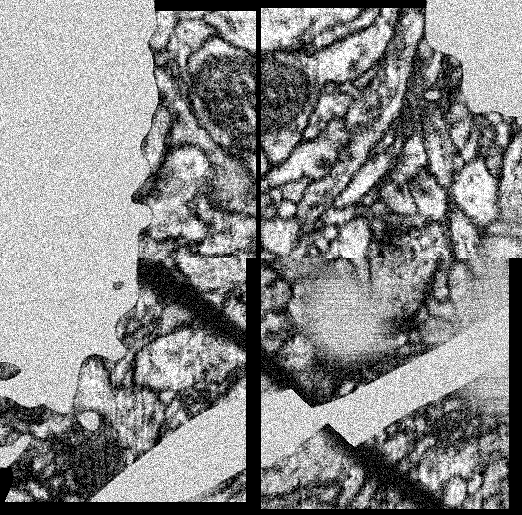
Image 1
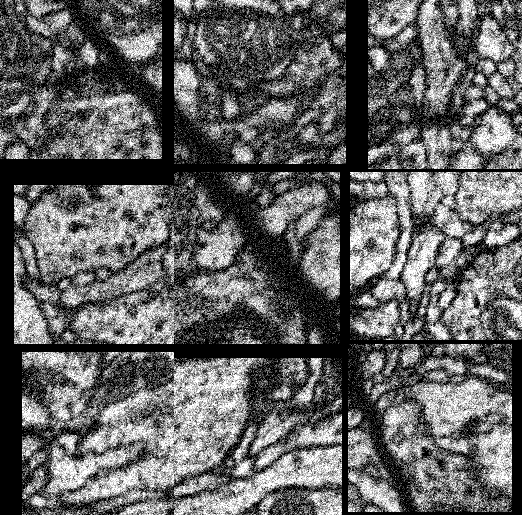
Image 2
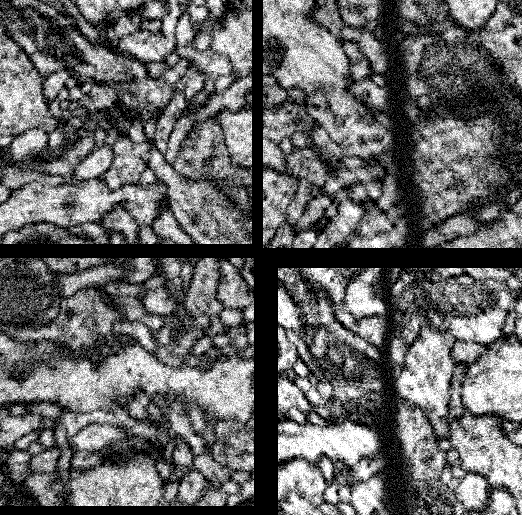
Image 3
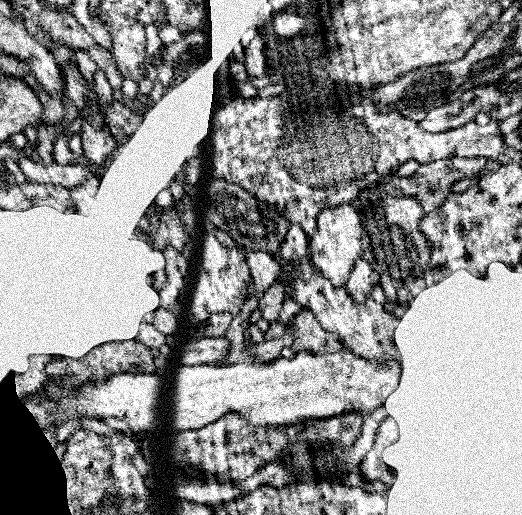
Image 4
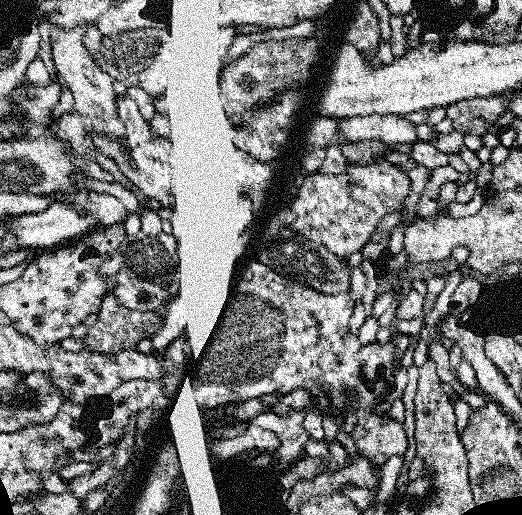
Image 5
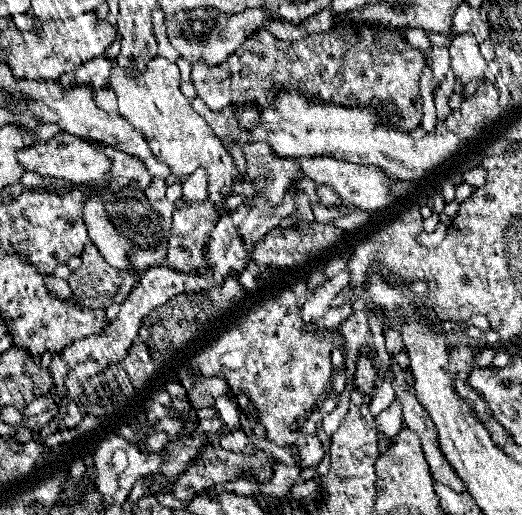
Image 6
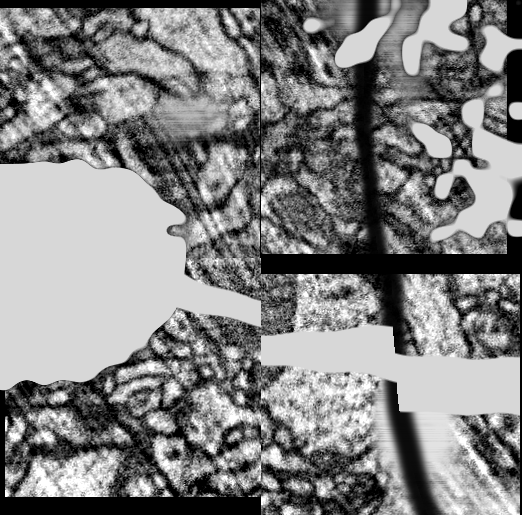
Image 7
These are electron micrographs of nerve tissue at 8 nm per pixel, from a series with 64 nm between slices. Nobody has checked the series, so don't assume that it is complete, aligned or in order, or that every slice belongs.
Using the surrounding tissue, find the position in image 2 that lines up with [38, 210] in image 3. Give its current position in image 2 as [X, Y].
[293, 476]

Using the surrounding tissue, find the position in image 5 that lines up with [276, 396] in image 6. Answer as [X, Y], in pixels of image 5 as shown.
[354, 396]

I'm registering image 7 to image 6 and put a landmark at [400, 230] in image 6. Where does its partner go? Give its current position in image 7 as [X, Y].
[408, 200]

